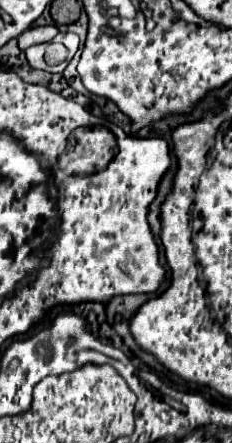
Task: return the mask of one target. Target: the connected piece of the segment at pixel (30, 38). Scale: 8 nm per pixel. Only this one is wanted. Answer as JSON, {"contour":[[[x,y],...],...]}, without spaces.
{"contour":[[[45,25],[45,27],[31,27],[31,31],[25,31],[17,41],[19,41],[19,49],[27,49],[31,45],[39,45],[39,43],[49,43],[55,35],[59,33],[59,29],[55,25]]]}

